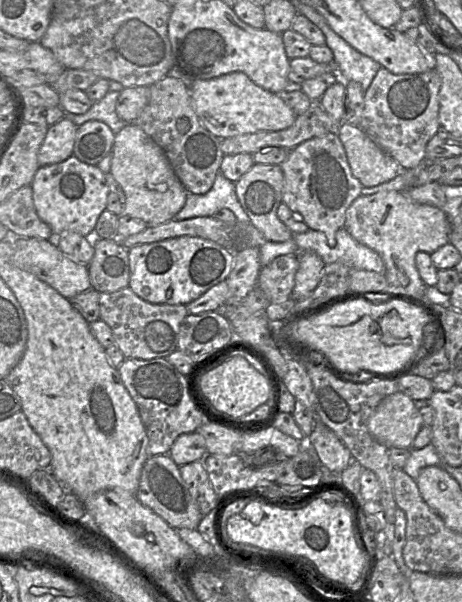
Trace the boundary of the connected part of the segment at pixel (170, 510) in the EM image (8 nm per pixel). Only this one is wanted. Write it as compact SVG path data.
M168 454L150 456L143 465L136 499L174 529L195 530L204 517L180 475L179 466Z

